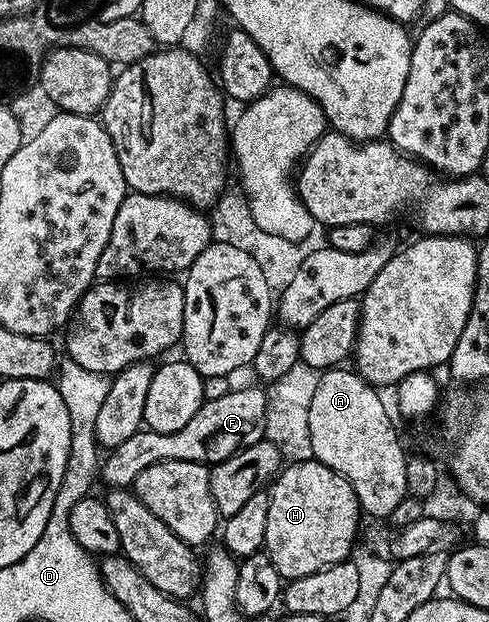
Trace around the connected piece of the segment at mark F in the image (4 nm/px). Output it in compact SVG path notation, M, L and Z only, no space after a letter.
M237 388L222 396L210 395L195 410L195 418L171 434L142 430L131 434L127 442L108 449L99 469L100 483L109 488L132 489L137 476L155 462L199 462L212 466L231 458L239 450L257 444L265 435L265 411L268 408L264 388Z

